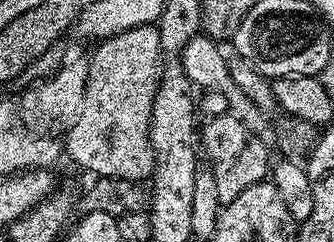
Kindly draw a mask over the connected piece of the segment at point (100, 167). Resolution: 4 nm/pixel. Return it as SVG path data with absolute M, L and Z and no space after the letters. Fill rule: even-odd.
M157 25L120 32L99 41L93 48L94 55L88 58L88 84L84 88L82 107L65 131L65 153L90 176L145 183L154 173L150 121L164 69Z

